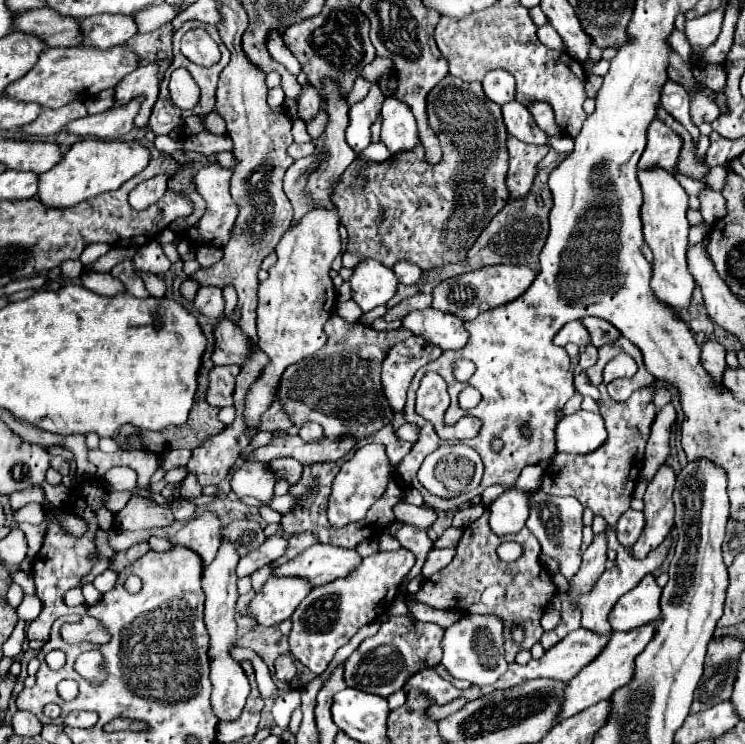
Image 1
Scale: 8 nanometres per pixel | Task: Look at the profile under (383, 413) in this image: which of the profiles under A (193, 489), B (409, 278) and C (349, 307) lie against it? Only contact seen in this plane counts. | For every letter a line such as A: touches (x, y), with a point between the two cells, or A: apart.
A: apart
B: apart
C: touches (343, 318)

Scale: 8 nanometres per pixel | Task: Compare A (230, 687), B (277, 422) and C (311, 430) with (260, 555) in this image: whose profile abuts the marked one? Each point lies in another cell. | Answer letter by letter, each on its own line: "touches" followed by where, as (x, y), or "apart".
A: touches (236, 566)
B: apart
C: apart

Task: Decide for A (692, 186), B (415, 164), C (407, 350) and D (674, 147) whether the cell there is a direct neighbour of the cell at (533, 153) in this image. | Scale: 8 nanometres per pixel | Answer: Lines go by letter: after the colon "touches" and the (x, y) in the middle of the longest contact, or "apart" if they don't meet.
A: apart
B: touches (508, 168)
C: apart
D: apart

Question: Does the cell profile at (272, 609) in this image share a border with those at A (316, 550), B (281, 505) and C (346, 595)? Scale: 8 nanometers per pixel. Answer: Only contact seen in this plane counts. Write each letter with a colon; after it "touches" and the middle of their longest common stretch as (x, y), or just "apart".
A: touches (295, 576)
B: apart
C: touches (300, 602)

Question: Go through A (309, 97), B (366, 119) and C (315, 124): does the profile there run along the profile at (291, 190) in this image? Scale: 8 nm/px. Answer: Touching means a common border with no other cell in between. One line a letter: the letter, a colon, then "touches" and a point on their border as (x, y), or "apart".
A: touches (321, 100)
B: touches (345, 131)
C: touches (325, 124)

